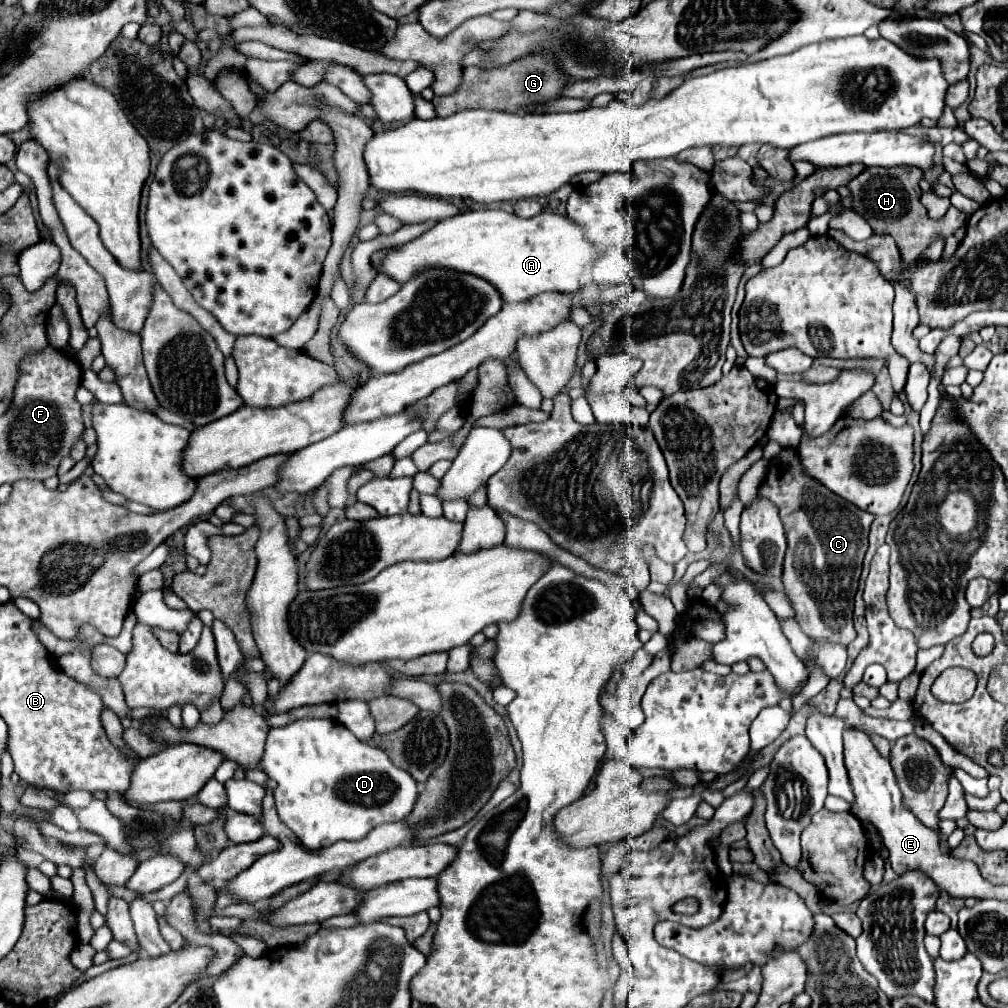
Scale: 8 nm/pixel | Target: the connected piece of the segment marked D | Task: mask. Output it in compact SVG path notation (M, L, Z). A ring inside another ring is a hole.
M303 718L269 730L259 770L277 782L273 796L279 818L309 850L319 850L339 840L361 840L375 824L407 818L417 800L417 782L411 774L395 768L381 748L357 740L343 724L327 718Z

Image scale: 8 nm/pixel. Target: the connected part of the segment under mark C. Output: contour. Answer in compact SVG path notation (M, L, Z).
M783 448L771 462L759 496L779 508L787 534L783 584L793 602L801 630L815 642L849 646L855 640L853 596L867 552L867 534L873 514L859 510L805 474L795 448Z

